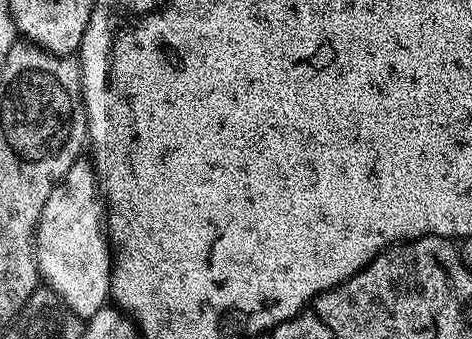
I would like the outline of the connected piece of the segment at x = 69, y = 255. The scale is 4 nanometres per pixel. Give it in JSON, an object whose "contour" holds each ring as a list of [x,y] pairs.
{"contour":[[[79,157],[65,177],[48,193],[36,228],[34,257],[41,282],[85,321],[107,306],[112,253],[100,220],[100,192],[89,162]]]}

